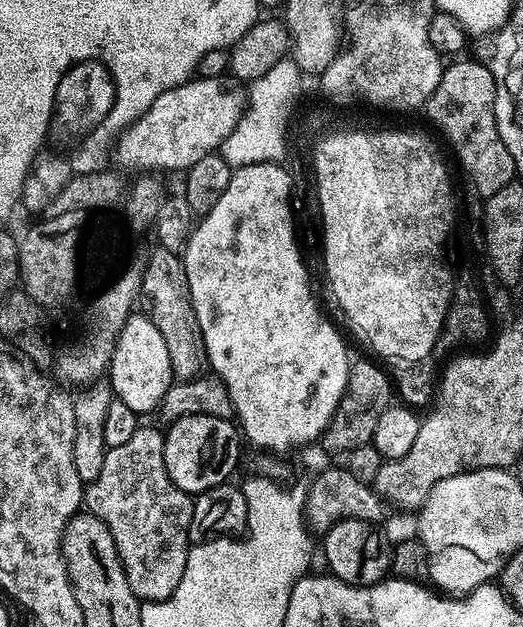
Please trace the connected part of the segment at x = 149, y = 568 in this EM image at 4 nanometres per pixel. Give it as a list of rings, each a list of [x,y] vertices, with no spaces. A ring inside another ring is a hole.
[[[142,424],[126,440],[126,444],[118,444],[118,448],[104,451],[102,470],[92,482],[87,483],[83,505],[87,513],[98,516],[110,528],[110,536],[114,536],[114,544],[118,548],[118,556],[124,565],[126,580],[137,598],[144,602],[161,602],[169,598],[178,588],[178,580],[182,580],[182,572],[186,572],[186,556],[190,549],[188,529],[192,519],[193,495],[187,494],[166,472],[164,463],[164,430],[159,425]]]

